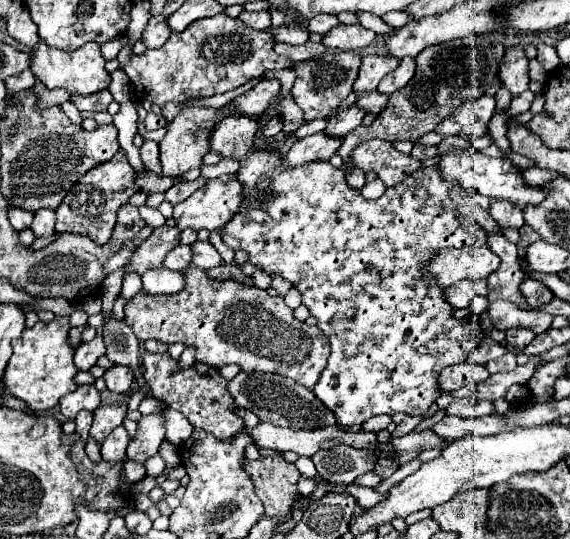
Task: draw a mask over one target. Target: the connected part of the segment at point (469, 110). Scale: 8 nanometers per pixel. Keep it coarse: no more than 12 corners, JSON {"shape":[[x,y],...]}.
{"shape":[[495,98],[461,104],[437,132],[481,138],[495,114]]}

